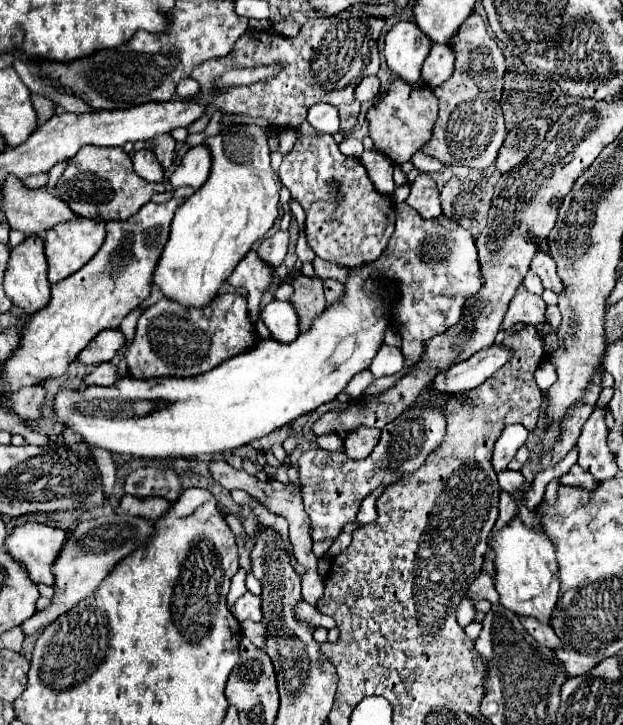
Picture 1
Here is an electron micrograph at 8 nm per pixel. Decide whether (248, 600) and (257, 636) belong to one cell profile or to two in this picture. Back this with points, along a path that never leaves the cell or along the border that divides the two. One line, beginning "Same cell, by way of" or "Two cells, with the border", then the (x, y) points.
Two cells, with the border (239, 622), (243, 622), (247, 619), (255, 623), (261, 621)

